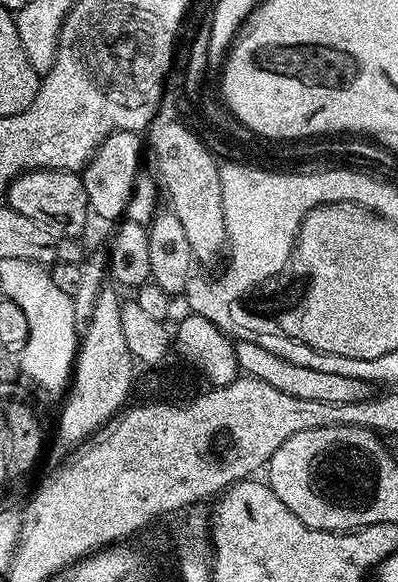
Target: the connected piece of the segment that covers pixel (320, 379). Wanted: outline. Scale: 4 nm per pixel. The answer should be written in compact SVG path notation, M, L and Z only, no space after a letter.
M238 342L236 352L240 370L248 378L267 381L267 385L279 389L279 393L287 393L287 397L303 397L303 401L327 401L327 405L347 405L347 401L363 401L371 395L371 384L366 379L343 377L343 373L319 373L319 369L291 365L291 361L275 353L267 353L267 349L252 342Z

